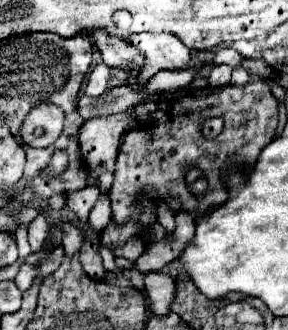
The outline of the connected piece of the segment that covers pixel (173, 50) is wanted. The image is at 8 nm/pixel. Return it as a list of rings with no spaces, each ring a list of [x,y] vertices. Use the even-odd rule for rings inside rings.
[[[140,33],[130,37],[130,43],[146,57],[146,79],[162,69],[186,69],[190,61],[190,49],[172,33]]]

